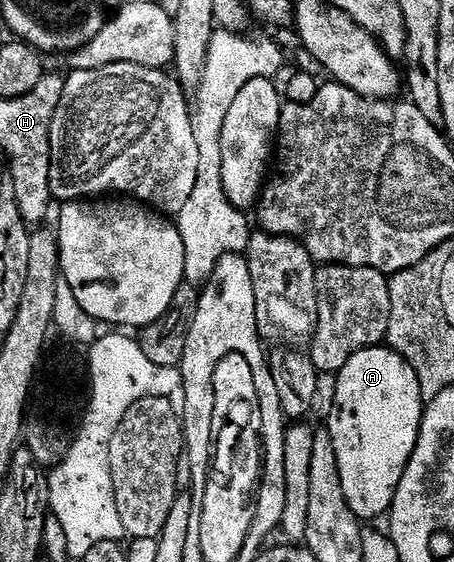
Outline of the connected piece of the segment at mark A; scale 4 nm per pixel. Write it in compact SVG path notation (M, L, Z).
M389 346L365 348L356 354L352 354L352 358L348 358L346 365L336 373L335 380L338 381L334 384L334 409L330 412L328 431L332 438L332 446L336 446L336 462L340 462L340 482L344 486L344 498L348 498L348 506L352 510L352 514L358 517L359 521L374 522L377 516L385 517L389 513L390 507L394 505L394 495L400 486L400 478L404 478L404 470L412 458L412 450L416 450L416 442L420 434L422 414L424 411L420 382L416 378L416 370L412 370L410 363L399 352L394 351Z

